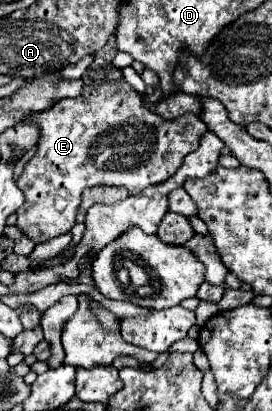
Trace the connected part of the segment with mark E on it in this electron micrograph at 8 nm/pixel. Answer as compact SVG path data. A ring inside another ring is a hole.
M121 80L121 84L83 86L81 96L59 100L53 108L33 114L29 120L41 126L41 136L37 144L39 156L29 160L25 172L17 182L17 186L25 194L25 204L17 210L17 228L21 230L23 236L31 238L35 244L43 244L51 238L71 232L71 228L75 226L75 214L81 204L81 192L85 188L107 184L107 186L125 186L131 194L143 192L147 186L159 184L167 180L173 172L177 172L177 168L183 164L183 158L189 152L197 150L201 136L207 132L205 122L193 114L181 116L179 120L173 122L153 114L143 104L139 92L133 90L131 84L125 80Z

